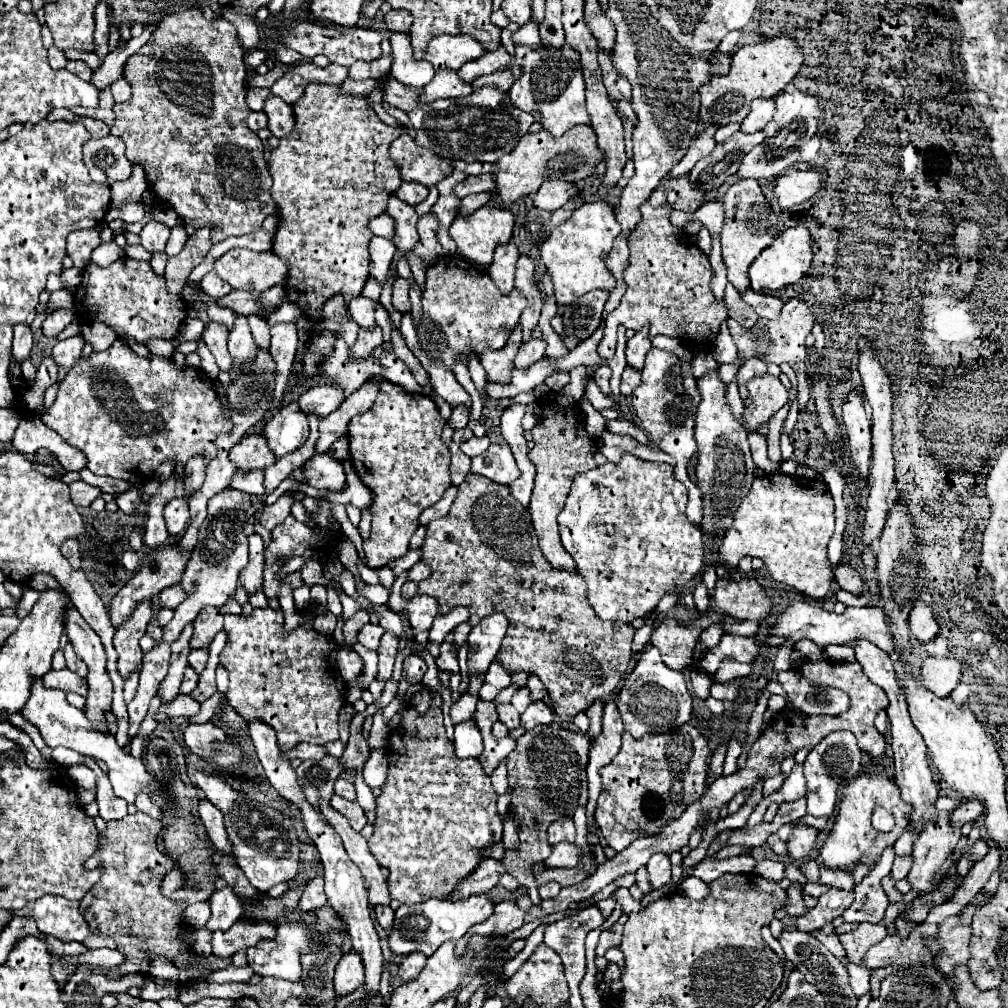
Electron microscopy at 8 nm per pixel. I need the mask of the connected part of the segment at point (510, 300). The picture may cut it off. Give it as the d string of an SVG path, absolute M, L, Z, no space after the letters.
M444 256L442 260L428 264L426 282L422 292L422 320L418 326L418 338L422 350L436 362L454 370L458 362L470 362L470 356L480 356L486 348L500 350L508 342L512 330L518 324L522 310L528 306L526 298L514 288L510 294L500 294L488 280L484 268L462 266L458 256Z

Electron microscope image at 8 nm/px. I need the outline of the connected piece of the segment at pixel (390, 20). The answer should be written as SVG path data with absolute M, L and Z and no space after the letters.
M392 10L384 16L386 28L392 32L410 32L412 26L412 14L408 10Z

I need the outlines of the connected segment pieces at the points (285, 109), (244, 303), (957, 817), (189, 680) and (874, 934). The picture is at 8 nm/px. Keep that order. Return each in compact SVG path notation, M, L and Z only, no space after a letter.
M270 96L264 104L264 112L268 114L268 130L276 136L276 138L284 138L294 130L294 112L292 106L286 104L284 100Z
M232 290L230 294L216 298L216 302L218 302L220 306L226 306L226 308L238 312L238 314L244 314L244 316L248 316L248 314L258 314L260 318L264 318L264 316L268 316L268 312L260 312L260 306L258 306L258 302L256 302L256 296L258 296L258 292Z
M966 800L966 802L962 802L962 804L950 814L950 824L956 826L956 828L960 828L960 826L964 826L964 824L968 824L968 822L974 822L980 812L982 812L980 800Z
M186 668L184 680L182 680L182 686L180 686L180 694L192 694L196 684L198 684L198 674L192 668Z
M862 922L856 930L846 932L844 934L844 950L850 962L866 968L864 956L870 950L872 944L878 944L880 940L884 940L888 936L888 930L884 924L870 924L870 922Z

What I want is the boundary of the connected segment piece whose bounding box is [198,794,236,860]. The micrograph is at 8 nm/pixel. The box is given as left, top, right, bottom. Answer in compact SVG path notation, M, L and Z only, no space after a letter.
M200 794L200 806L198 806L198 814L206 826L206 832L212 840L212 844L216 846L216 850L220 850L224 856L228 856L230 860L236 860L234 858L234 846L228 838L228 832L226 832L226 826L224 826L224 816L222 812L210 802L210 800L204 800L204 796Z

